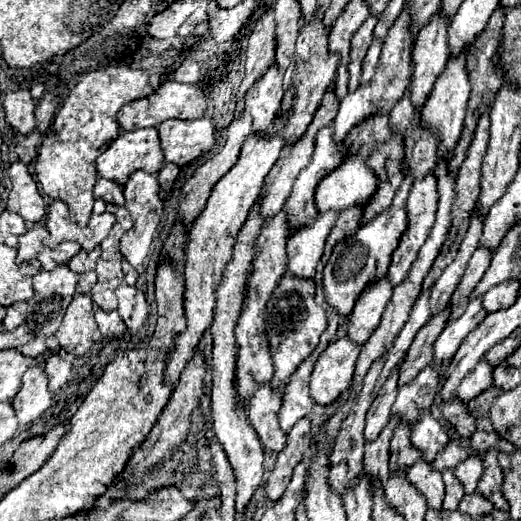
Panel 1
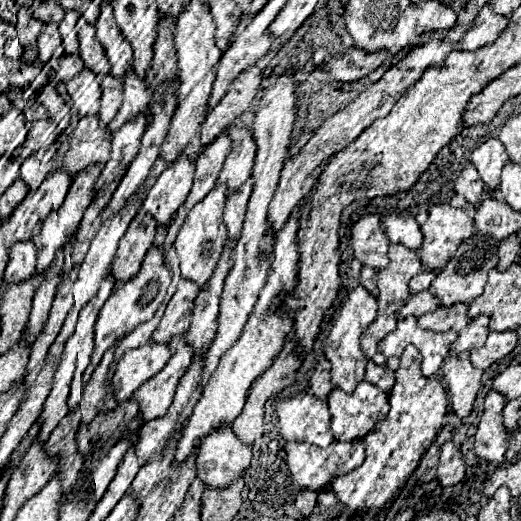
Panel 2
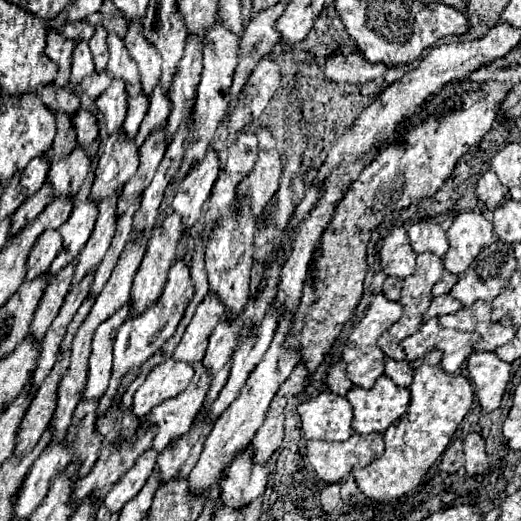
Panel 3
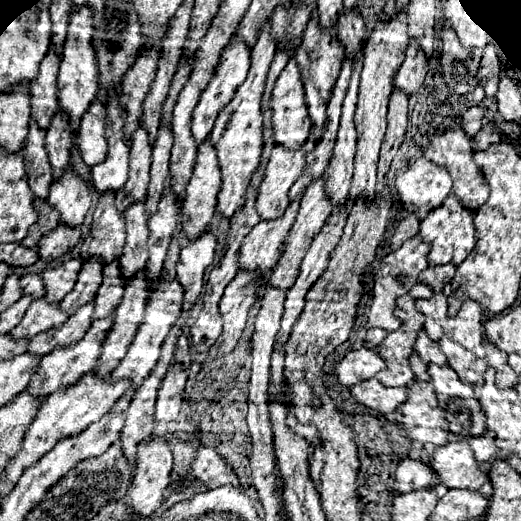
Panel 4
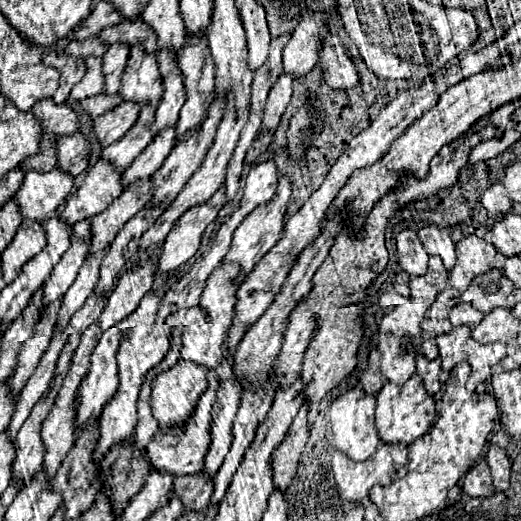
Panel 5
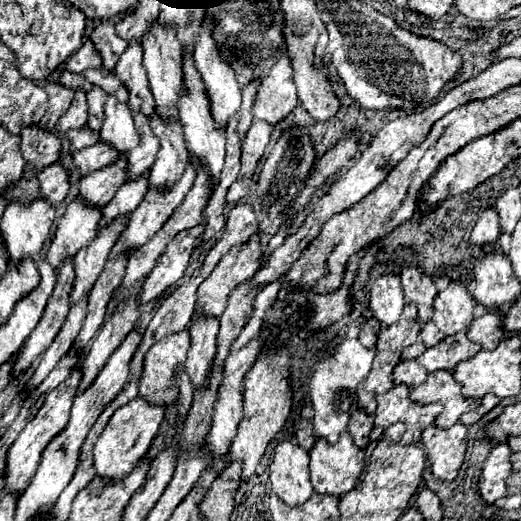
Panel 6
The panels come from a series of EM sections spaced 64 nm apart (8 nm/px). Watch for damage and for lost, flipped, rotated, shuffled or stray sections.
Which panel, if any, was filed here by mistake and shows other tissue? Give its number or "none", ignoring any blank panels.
none

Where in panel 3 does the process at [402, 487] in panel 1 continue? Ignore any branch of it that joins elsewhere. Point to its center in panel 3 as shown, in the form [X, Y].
[148, 60]

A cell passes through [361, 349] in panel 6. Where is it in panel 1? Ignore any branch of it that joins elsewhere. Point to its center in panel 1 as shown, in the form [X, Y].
[141, 194]

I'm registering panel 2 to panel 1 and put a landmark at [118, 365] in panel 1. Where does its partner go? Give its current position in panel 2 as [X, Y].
[391, 188]

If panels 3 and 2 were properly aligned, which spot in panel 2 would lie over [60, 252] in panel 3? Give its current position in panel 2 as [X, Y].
[36, 265]

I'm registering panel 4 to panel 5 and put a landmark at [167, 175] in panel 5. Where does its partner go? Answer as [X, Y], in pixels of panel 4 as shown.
[137, 277]

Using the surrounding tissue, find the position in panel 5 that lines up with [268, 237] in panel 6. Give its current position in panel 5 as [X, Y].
[290, 199]

